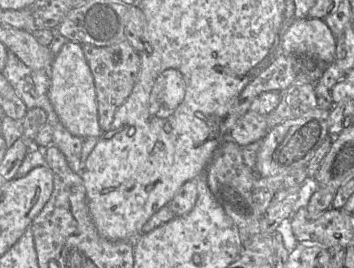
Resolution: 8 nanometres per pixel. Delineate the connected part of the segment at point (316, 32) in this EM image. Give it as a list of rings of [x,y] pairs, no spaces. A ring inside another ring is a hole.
[[[319,18],[294,21],[283,35],[281,45],[286,53],[306,55],[322,64],[333,63],[336,55],[336,37]]]

